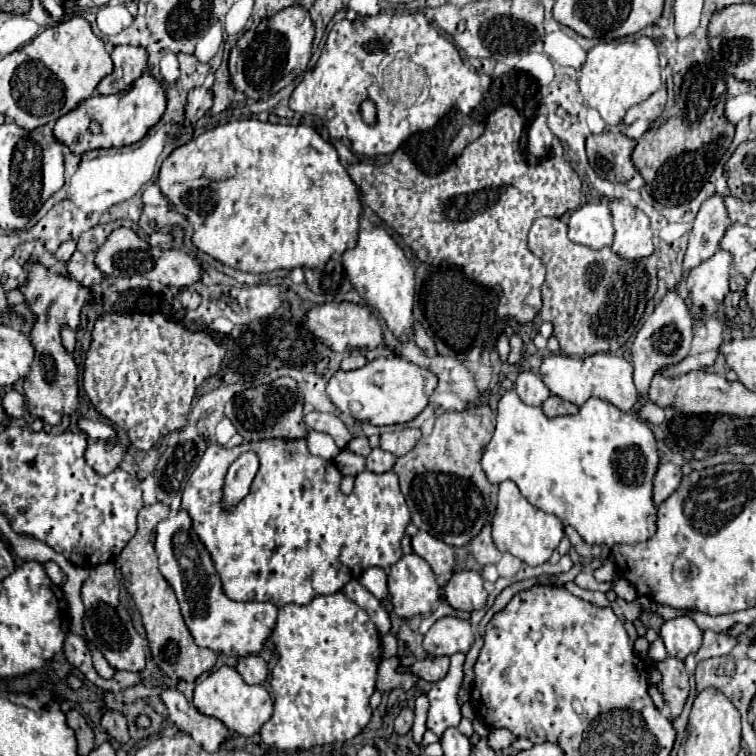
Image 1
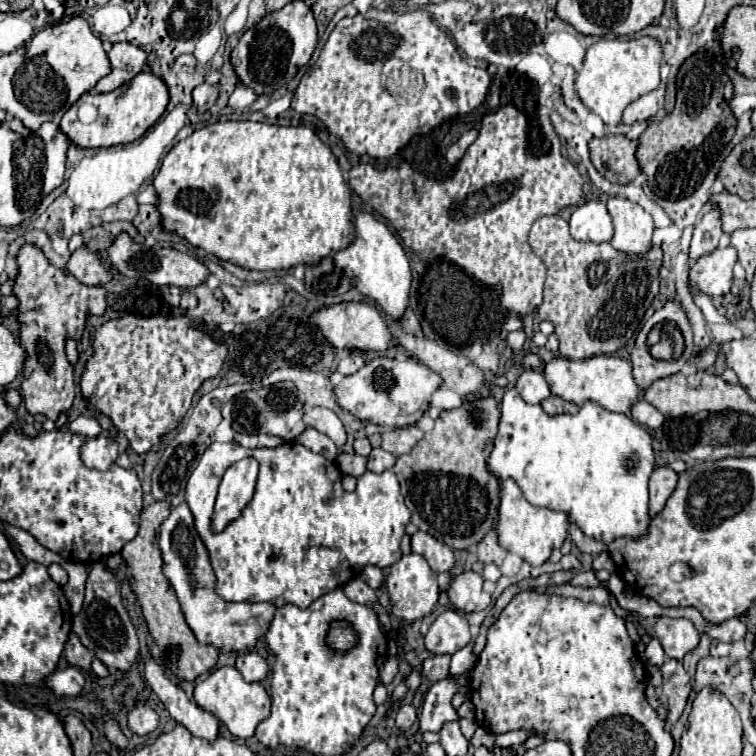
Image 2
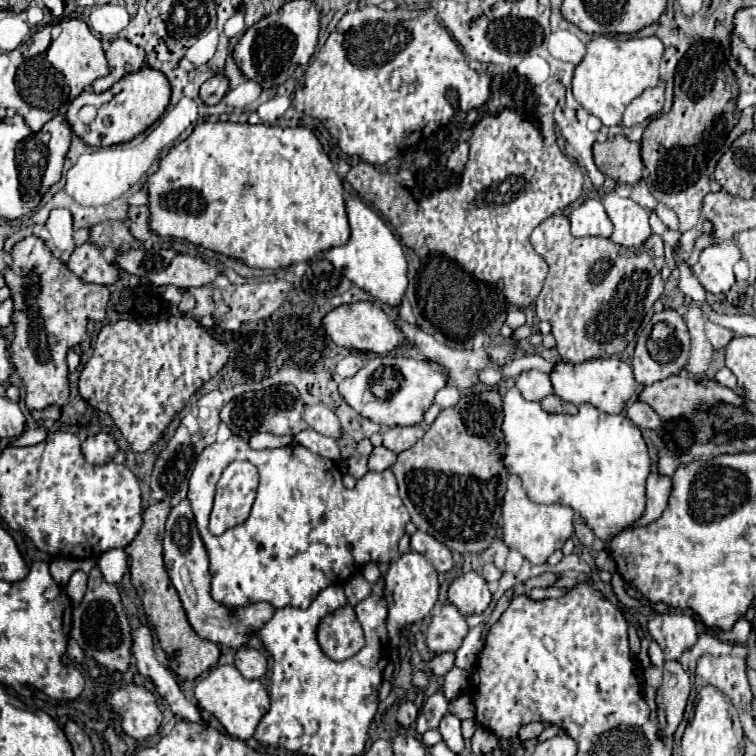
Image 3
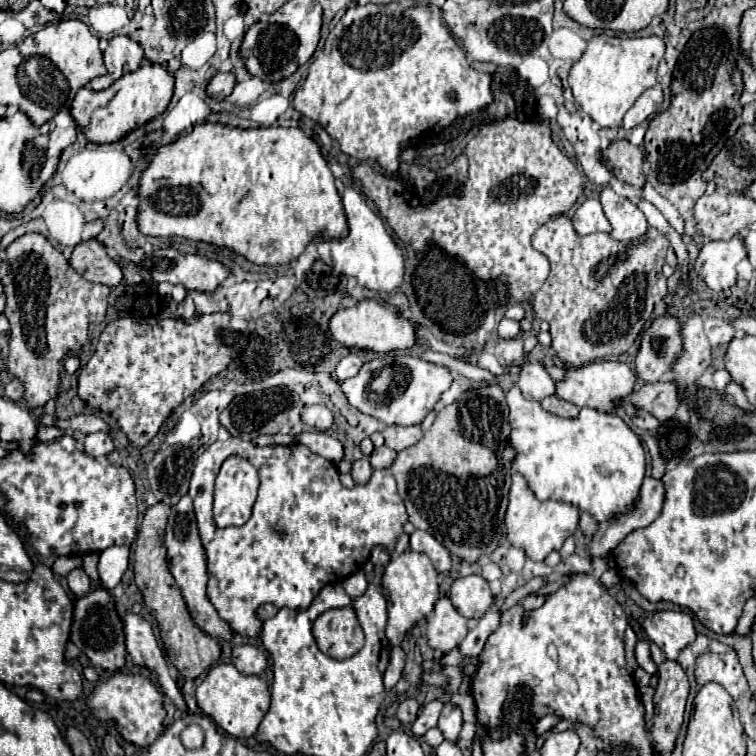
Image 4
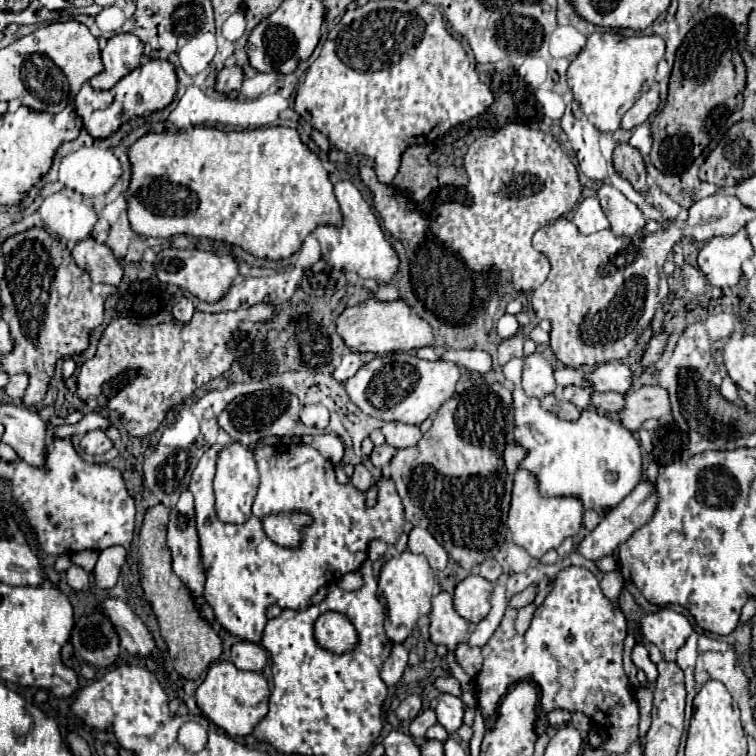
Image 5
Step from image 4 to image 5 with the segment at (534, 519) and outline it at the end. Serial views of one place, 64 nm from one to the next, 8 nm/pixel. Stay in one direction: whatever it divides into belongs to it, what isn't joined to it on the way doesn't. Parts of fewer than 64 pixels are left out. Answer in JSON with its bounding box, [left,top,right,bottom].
[508,470,584,558]

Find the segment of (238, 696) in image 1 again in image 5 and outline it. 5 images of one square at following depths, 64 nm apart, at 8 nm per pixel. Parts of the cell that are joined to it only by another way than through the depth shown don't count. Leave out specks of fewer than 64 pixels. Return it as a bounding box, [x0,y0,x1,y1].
[196,662,270,736]

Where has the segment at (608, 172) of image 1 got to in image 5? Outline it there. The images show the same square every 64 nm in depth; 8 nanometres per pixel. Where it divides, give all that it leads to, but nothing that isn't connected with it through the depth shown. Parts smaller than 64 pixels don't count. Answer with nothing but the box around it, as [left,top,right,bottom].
[614,144,648,194]

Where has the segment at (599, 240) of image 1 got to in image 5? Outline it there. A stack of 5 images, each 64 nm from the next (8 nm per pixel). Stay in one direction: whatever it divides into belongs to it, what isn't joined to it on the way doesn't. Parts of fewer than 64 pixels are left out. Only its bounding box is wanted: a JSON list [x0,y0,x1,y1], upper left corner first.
[572,198,610,234]

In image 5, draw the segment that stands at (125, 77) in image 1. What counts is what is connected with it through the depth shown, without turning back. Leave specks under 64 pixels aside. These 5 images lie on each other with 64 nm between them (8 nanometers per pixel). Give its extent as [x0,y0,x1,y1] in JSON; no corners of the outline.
[88,34,144,90]

